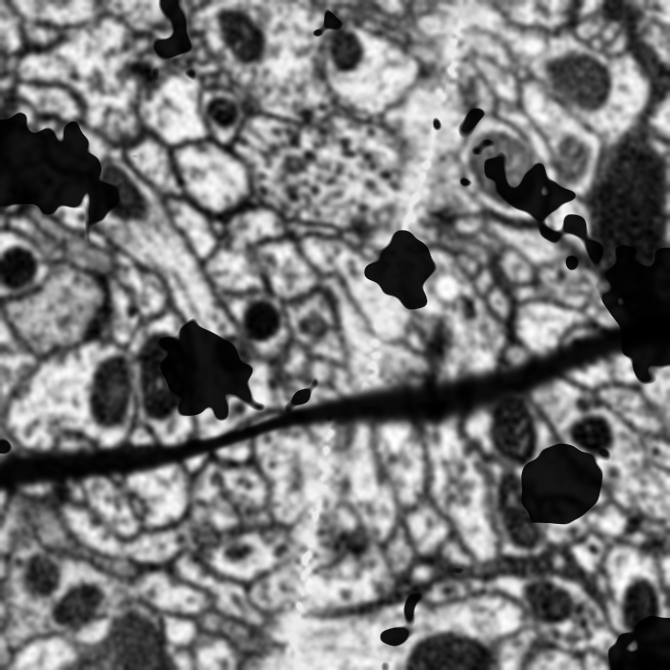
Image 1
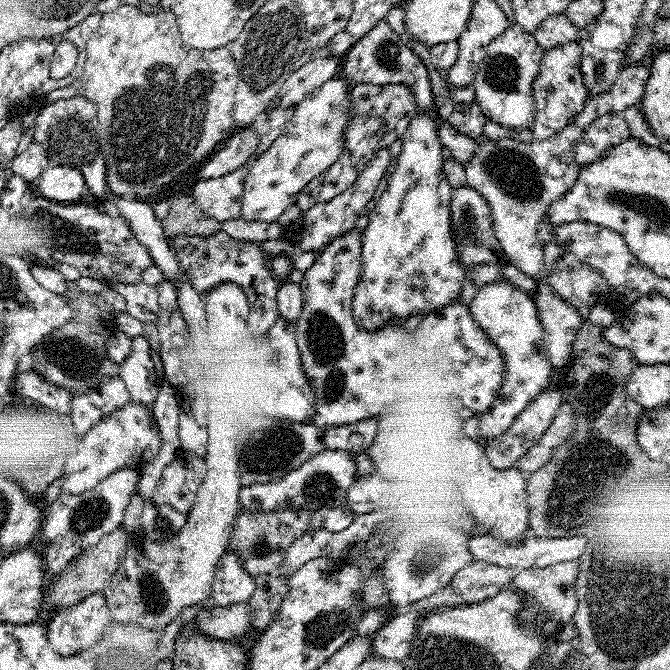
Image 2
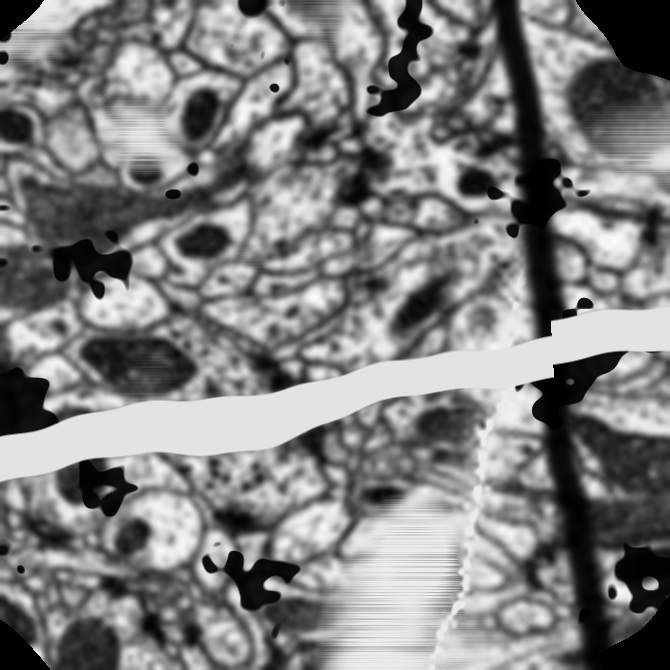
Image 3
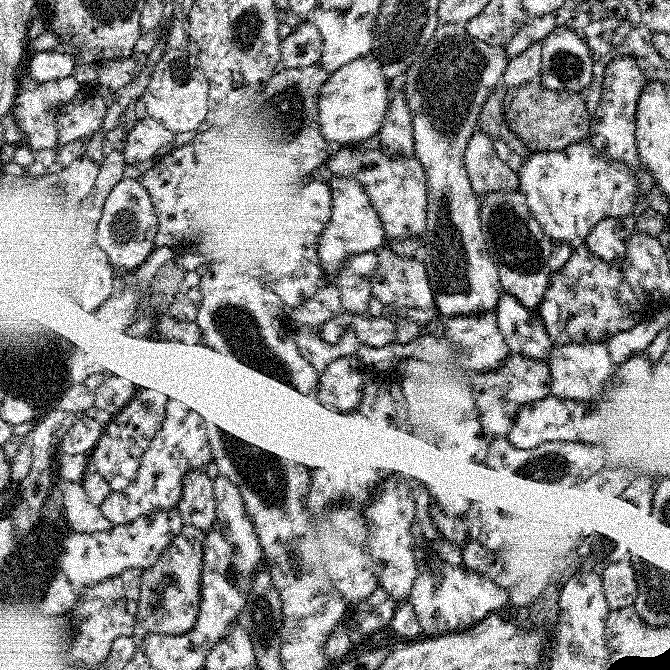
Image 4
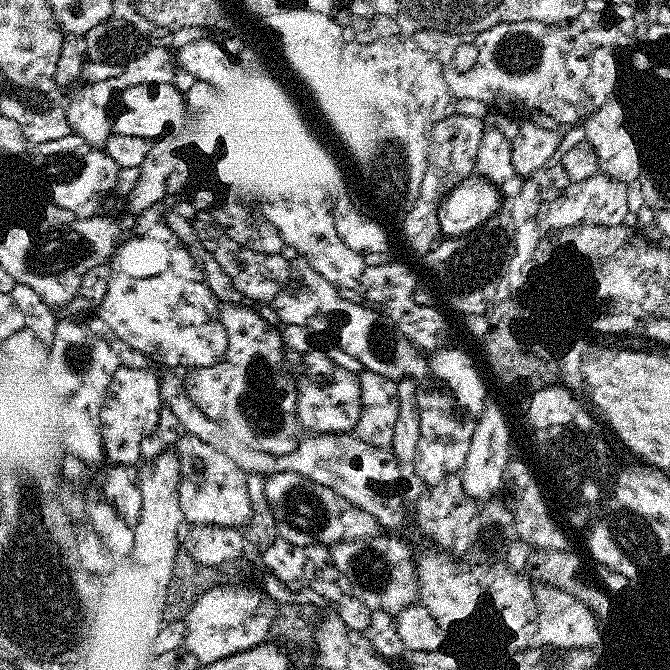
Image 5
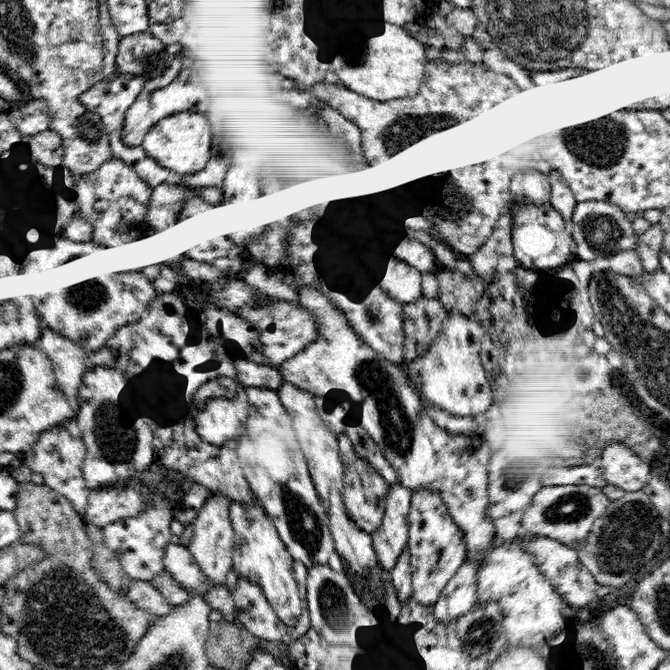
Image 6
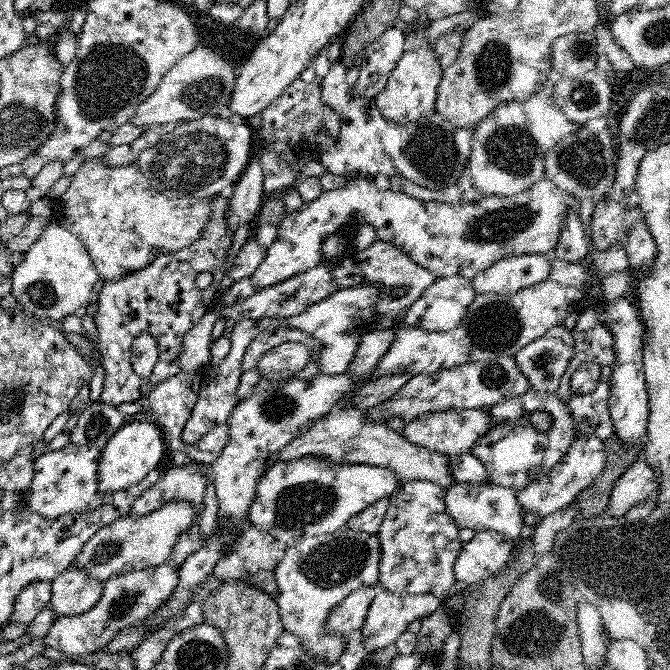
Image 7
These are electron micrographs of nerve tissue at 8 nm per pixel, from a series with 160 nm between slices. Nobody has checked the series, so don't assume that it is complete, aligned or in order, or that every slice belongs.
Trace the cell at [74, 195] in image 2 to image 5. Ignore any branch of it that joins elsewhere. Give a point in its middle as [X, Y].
[469, 205]

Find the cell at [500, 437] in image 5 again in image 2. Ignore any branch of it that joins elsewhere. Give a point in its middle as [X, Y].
[138, 376]

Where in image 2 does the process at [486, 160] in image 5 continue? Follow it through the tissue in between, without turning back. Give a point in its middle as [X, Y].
[30, 164]

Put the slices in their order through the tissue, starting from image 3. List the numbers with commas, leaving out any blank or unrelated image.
3, 4, 1, 7, 6, 5, 2

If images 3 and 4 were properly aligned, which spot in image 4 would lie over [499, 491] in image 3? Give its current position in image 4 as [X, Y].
[97, 431]

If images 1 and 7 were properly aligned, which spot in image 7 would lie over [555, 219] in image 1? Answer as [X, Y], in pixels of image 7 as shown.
[237, 125]

